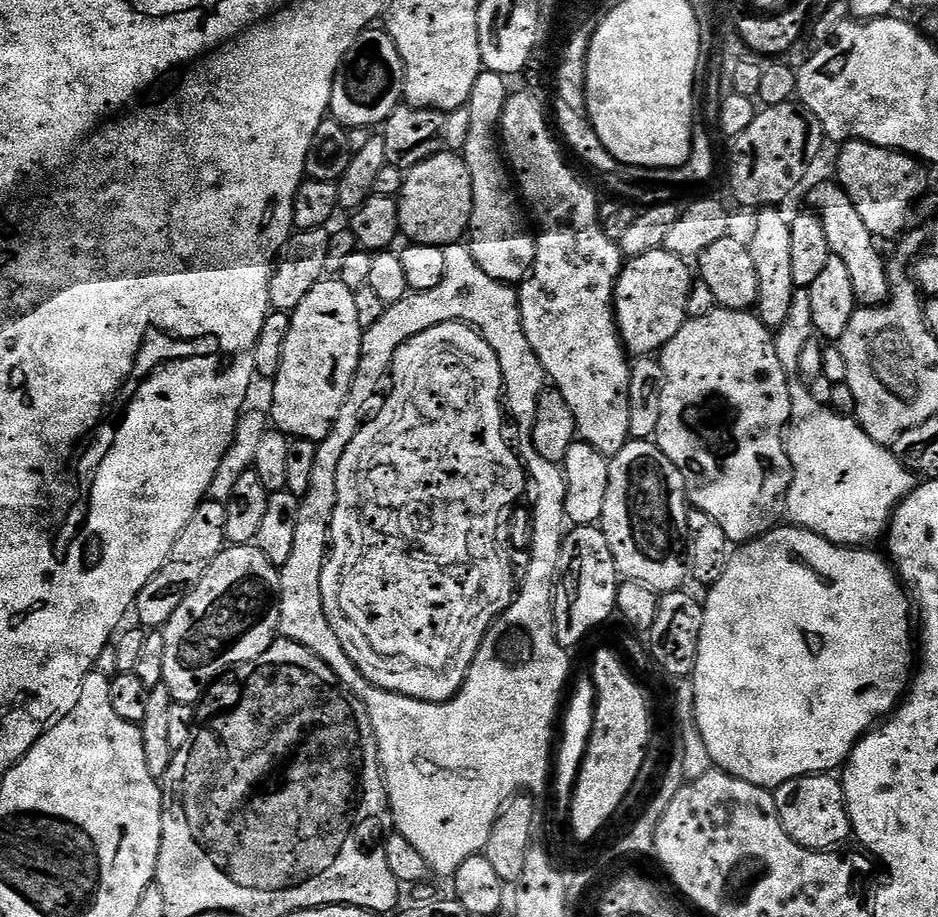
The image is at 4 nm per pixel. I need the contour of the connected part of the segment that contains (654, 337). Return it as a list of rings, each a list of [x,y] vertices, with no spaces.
[[[662,247],[631,257],[620,269],[612,302],[620,338],[633,357],[659,353],[689,319],[688,299],[694,283],[694,272],[688,268],[691,268],[689,261],[670,254]]]

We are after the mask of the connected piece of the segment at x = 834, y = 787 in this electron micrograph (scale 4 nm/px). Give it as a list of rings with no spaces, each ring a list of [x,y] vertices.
[[[835,775],[799,776],[780,785],[775,789],[774,795],[778,818],[782,822],[786,834],[790,834],[790,838],[794,838],[794,842],[798,842],[798,846],[832,850],[840,846],[836,844],[842,843],[847,836],[853,835],[848,807],[844,801],[844,785]]]

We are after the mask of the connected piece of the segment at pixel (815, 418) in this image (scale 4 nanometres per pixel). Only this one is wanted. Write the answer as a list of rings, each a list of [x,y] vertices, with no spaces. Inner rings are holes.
[[[797,288],[793,294],[789,317],[774,332],[776,350],[780,353],[780,361],[784,363],[784,370],[788,374],[792,403],[792,419],[788,421],[786,443],[788,456],[792,460],[793,477],[792,488],[786,497],[786,516],[795,527],[805,528],[807,532],[818,534],[832,544],[868,546],[871,545],[871,540],[876,540],[879,536],[881,539],[887,533],[892,516],[904,497],[917,489],[918,476],[904,466],[891,447],[874,442],[874,438],[863,432],[855,419],[841,416],[832,411],[831,407],[814,402],[812,389],[800,372],[800,352],[806,347],[806,342],[813,338],[810,294],[807,288]]]

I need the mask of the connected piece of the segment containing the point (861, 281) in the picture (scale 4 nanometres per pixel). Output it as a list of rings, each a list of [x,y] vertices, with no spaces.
[[[836,182],[822,184],[815,186],[806,200],[811,211],[824,224],[832,255],[842,258],[842,262],[846,262],[846,270],[850,270],[850,282],[854,285],[857,305],[876,308],[884,303],[890,295],[885,257],[880,257],[880,252],[876,249],[877,237],[870,230],[866,230],[866,222],[862,222],[858,210],[854,210],[854,202],[850,202],[846,190]]]

